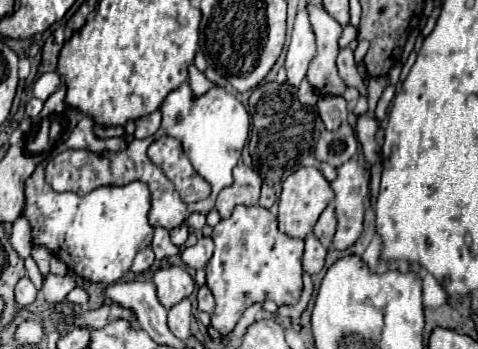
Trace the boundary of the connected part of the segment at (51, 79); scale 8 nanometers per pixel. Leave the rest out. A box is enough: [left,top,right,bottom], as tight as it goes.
[33,71,60,101]

